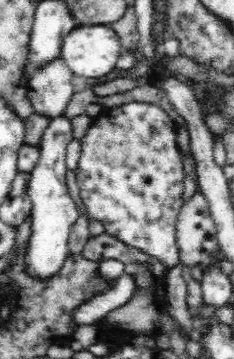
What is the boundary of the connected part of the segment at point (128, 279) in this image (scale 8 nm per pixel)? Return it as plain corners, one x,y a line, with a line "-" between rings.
124,274
106,290
76,307
72,311
73,325
75,327
96,325
114,309
128,304
136,293
135,281
133,276

